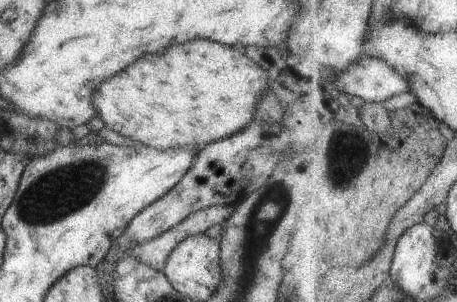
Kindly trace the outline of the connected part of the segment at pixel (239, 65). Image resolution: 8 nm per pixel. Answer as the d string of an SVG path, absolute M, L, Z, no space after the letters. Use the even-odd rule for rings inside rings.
M190 40L184 44L172 44L168 48L164 48L158 54L143 54L139 56L133 63L130 63L124 70L118 71L114 76L110 76L102 81L94 90L92 102L96 109L96 117L100 117L105 126L108 126L114 132L121 134L123 137L129 138L136 143L155 148L155 149L171 149L174 147L196 147L197 150L203 149L211 142L226 138L239 130L242 130L252 119L255 118L257 102L268 92L269 83L267 82L267 72L258 66L258 63L250 60L249 56L238 52L232 46L224 46L212 40Z

